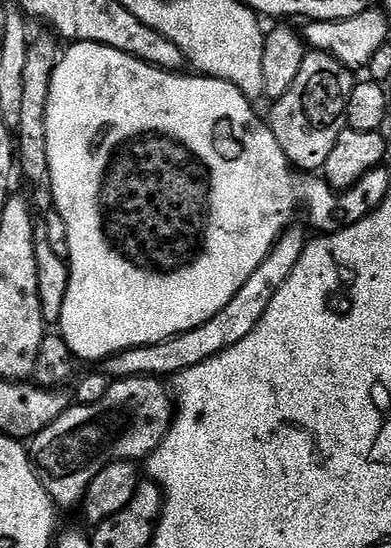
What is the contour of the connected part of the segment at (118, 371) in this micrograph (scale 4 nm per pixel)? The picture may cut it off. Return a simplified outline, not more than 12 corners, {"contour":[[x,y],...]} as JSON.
{"contour":[[287,229],[232,295],[192,331],[125,349],[106,376],[172,379],[236,347],[300,263],[308,234]]}

